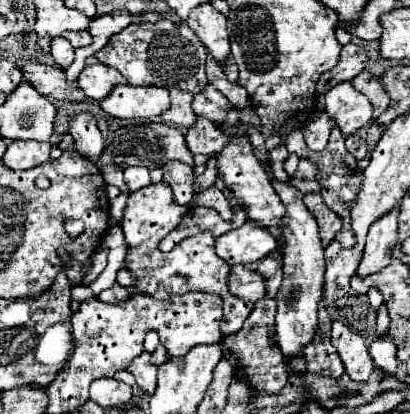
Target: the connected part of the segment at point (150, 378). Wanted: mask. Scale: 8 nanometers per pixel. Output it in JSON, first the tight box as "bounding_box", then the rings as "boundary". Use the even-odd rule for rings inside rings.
{"bounding_box":[126,351,156,395],"boundary":[[[146,351],[140,353],[126,369],[136,377],[136,385],[146,395],[152,395],[156,391],[156,367],[152,365],[152,355],[150,353],[146,353]]]}

